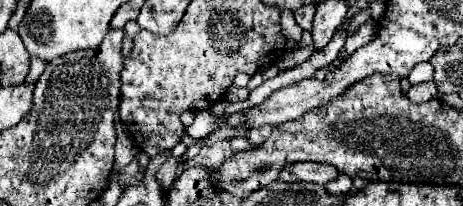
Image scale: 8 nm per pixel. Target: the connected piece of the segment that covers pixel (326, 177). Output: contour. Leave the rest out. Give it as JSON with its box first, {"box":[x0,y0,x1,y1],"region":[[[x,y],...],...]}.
{"box":[279,162,337,184],"region":[[[295,162],[287,164],[279,180],[283,182],[315,182],[315,184],[325,184],[337,176],[337,170],[331,168],[329,164],[317,164],[317,162]]]}

